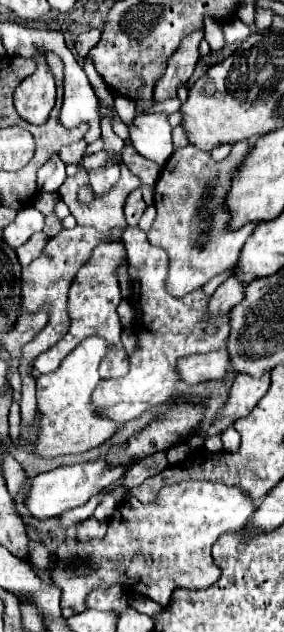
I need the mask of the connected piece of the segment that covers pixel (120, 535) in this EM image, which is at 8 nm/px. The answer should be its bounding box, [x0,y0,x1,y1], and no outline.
[52,481,254,613]

